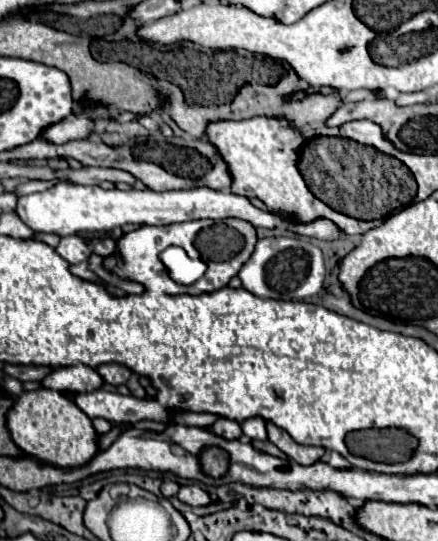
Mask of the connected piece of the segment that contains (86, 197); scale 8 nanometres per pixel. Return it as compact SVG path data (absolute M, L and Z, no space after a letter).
M55 184L45 192L35 192L21 196L17 202L19 218L35 232L71 236L79 232L105 232L125 224L153 224L165 226L173 222L185 220L201 220L201 218L241 218L253 224L255 228L285 228L301 236L311 236L319 240L337 240L347 238L329 218L315 218L311 222L299 222L299 218L291 218L289 214L275 214L269 210L261 210L253 206L245 196L235 196L223 190L211 188L191 188L179 192L153 192L153 190L103 190L101 186L75 186L75 184Z

